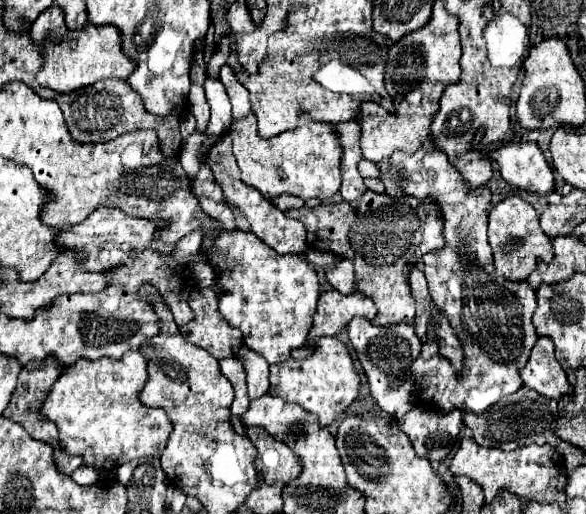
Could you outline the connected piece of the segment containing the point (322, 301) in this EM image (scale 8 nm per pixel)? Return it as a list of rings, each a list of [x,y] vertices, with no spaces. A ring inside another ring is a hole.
[[[325,291],[319,297],[317,313],[313,317],[313,327],[309,331],[309,339],[317,341],[319,337],[335,337],[339,335],[347,323],[361,315],[373,319],[377,308],[372,299],[367,299],[363,293],[343,295],[339,291]]]

